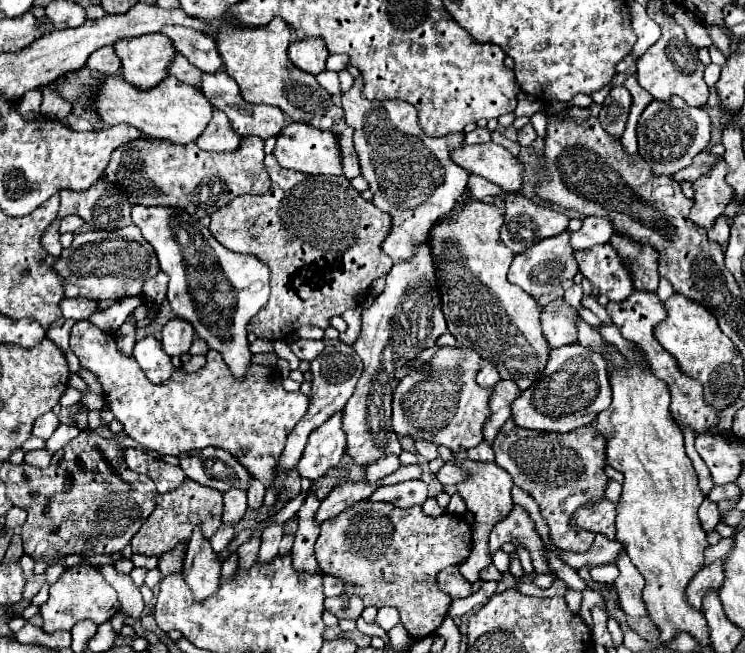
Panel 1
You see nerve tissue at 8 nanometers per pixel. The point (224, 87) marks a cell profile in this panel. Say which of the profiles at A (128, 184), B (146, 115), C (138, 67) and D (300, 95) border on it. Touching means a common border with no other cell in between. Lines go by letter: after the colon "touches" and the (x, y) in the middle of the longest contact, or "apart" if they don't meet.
A: touches (254, 135)
B: touches (206, 97)
C: apart
D: touches (251, 102)

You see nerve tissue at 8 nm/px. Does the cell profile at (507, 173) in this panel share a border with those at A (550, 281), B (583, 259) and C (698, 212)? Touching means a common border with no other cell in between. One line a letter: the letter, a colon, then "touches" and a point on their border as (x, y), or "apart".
A: apart
B: apart
C: apart

